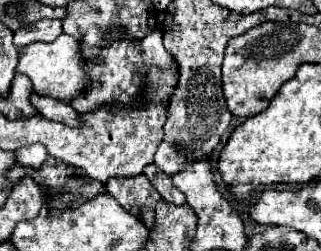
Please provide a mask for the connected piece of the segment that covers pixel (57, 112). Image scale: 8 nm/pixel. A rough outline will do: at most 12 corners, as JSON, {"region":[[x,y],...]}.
{"region":[[32,93],[30,103],[46,119],[80,127],[82,115],[68,103]]}

